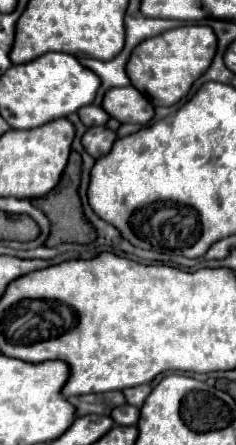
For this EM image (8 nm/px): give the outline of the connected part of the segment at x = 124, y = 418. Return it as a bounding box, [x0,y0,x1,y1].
[112,404,138,426]

